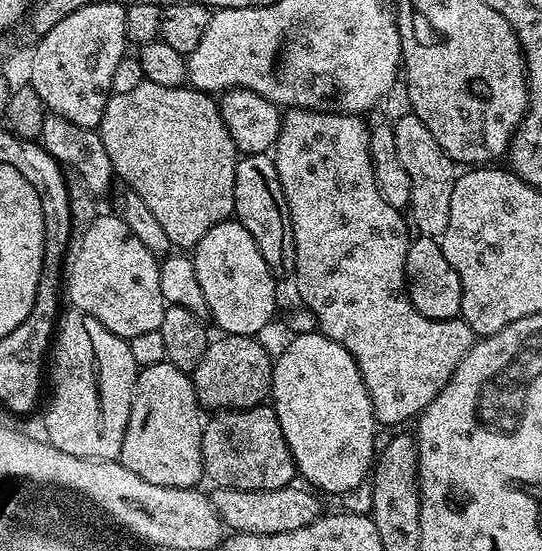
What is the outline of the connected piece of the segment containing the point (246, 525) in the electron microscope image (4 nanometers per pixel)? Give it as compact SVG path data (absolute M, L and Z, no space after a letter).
M215 487L210 490L211 506L219 520L228 530L237 533L256 533L257 535L273 535L281 531L297 531L297 527L305 527L313 523L321 515L320 498L310 488L295 489L229 489Z

